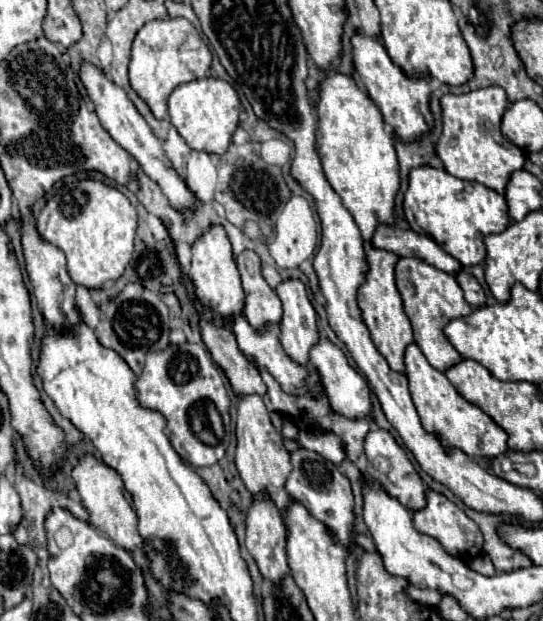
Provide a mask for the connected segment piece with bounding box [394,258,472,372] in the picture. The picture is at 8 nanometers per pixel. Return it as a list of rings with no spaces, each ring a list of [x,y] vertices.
[[[400,258],[396,262],[394,276],[396,276],[398,292],[404,302],[404,312],[412,322],[414,342],[418,344],[418,348],[422,350],[426,360],[440,372],[444,372],[452,364],[460,362],[462,356],[458,354],[458,350],[448,342],[448,338],[442,332],[444,326],[452,318],[460,318],[460,316],[466,316],[472,312],[472,306],[464,300],[464,292],[458,286],[456,278],[444,270],[430,266],[428,262],[420,260],[420,258]]]

